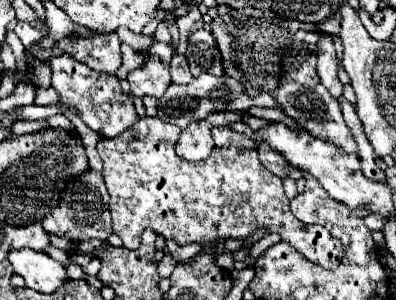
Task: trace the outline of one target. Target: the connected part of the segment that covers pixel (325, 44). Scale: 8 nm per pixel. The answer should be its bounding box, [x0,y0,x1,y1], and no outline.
[318,35,344,97]

